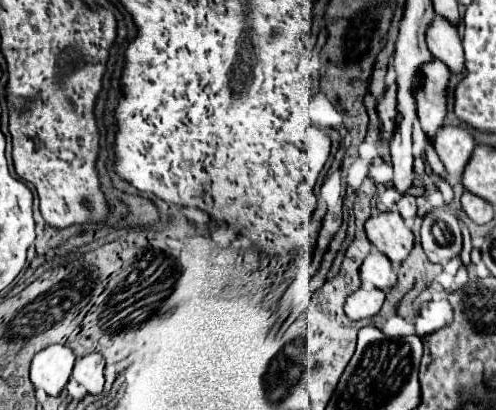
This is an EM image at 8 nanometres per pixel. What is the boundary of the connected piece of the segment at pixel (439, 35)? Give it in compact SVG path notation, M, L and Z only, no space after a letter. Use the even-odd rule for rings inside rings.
M434 17L430 25L430 35L426 35L428 49L436 59L440 59L454 75L464 73L464 55L462 55L462 43L456 33L456 29L444 21L442 17Z

